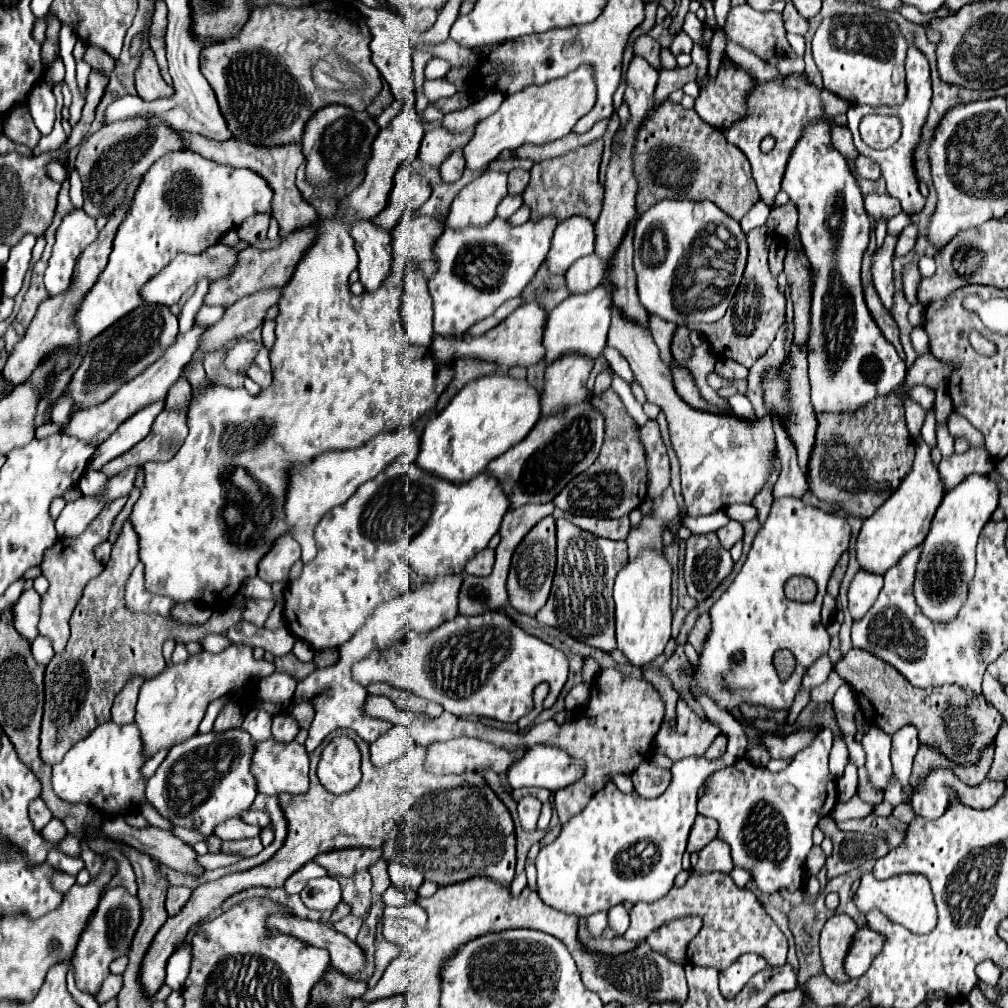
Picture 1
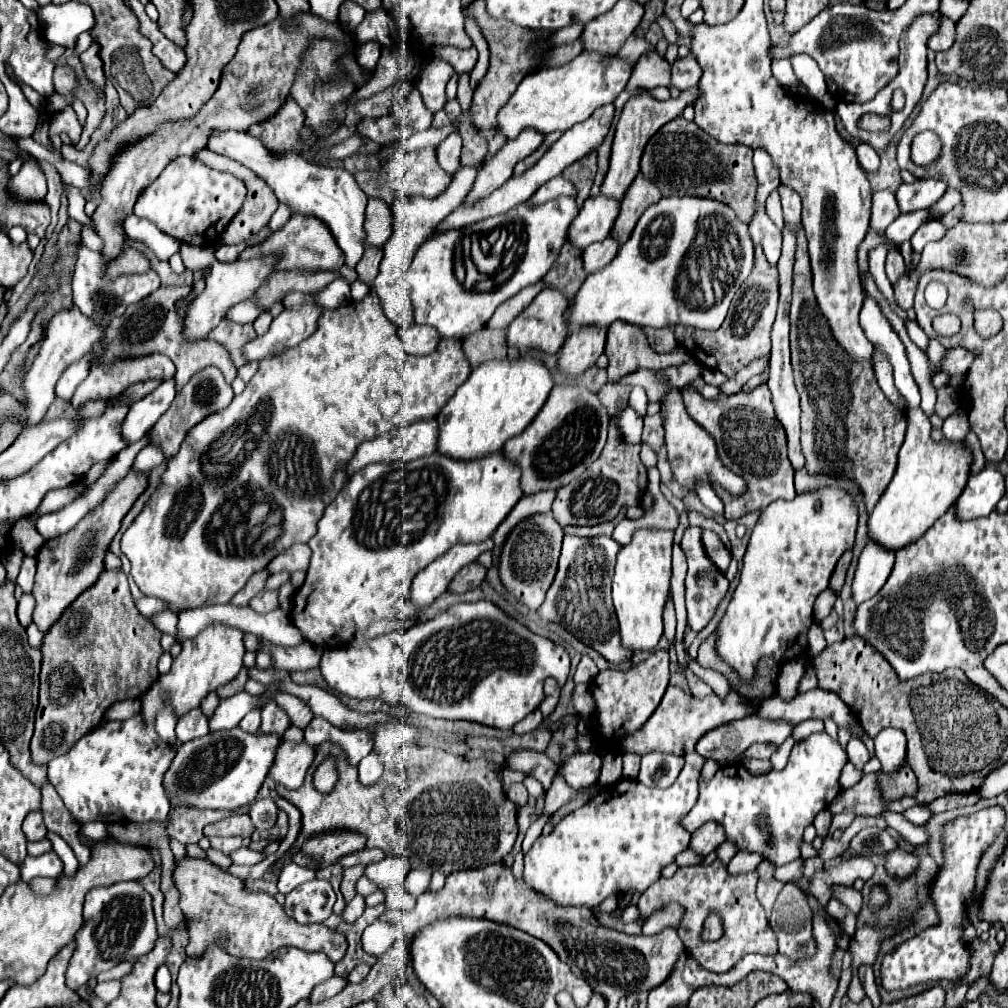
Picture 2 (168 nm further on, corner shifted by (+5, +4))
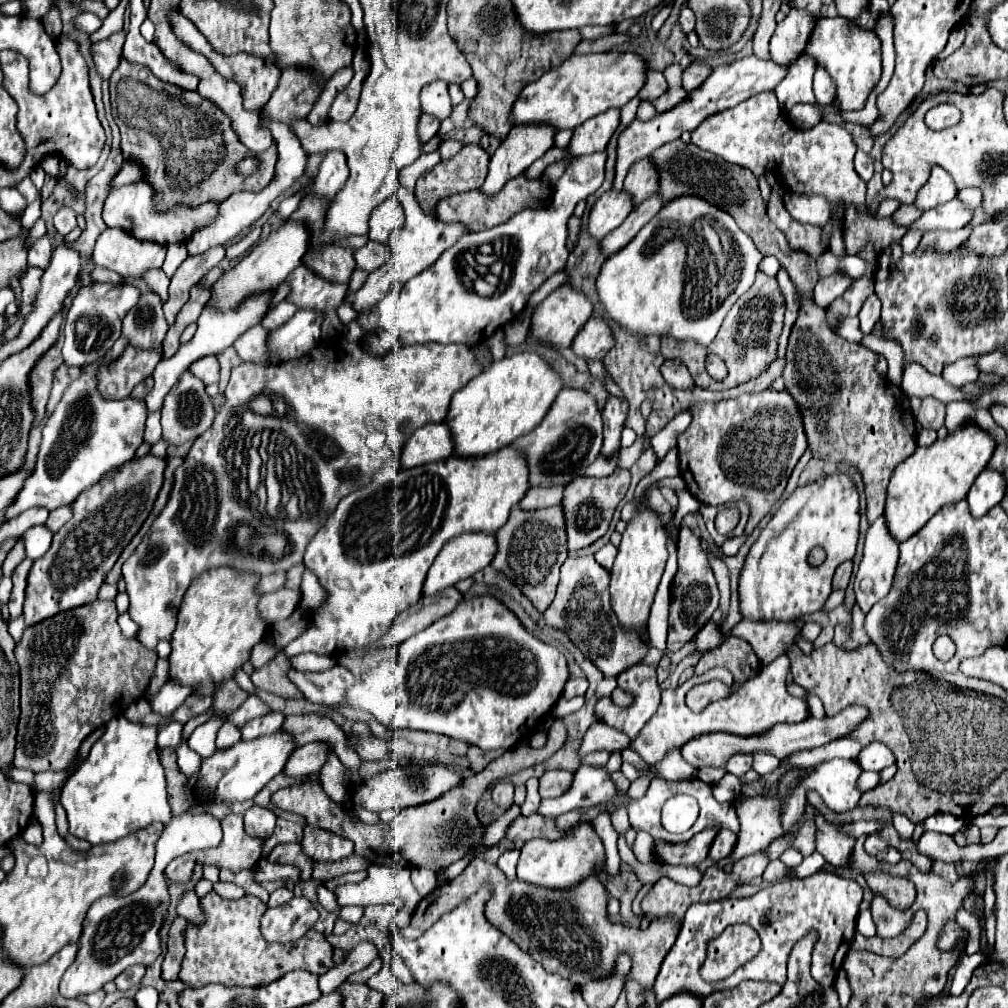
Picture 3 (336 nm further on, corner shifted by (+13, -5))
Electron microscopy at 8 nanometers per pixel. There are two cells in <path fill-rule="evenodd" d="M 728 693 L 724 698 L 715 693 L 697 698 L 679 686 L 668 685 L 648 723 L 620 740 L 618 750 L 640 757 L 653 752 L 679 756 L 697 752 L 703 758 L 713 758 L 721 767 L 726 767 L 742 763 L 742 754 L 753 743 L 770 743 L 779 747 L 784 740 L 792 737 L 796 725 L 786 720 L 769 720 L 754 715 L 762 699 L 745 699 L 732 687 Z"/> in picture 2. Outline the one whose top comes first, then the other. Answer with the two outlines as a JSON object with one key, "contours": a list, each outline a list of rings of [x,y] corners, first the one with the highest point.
{"contours":[[[[668,685],[663,699],[657,706],[656,712],[653,712],[653,715],[650,716],[648,723],[620,740],[618,750],[621,753],[637,754],[640,757],[653,752],[679,756],[694,752],[701,736],[709,730],[754,715],[763,701],[762,699],[745,699],[732,687],[728,693],[724,698],[719,698],[715,693],[705,696],[705,698],[697,698],[690,691],[686,691],[679,686]]],[[[751,715],[748,718],[722,724],[718,728],[713,728],[697,742],[694,752],[706,759],[716,760],[721,767],[734,766],[742,763],[742,754],[753,745],[753,743],[770,743],[776,747],[783,744],[784,740],[792,737],[796,725],[786,720],[769,720],[761,716]]]]}

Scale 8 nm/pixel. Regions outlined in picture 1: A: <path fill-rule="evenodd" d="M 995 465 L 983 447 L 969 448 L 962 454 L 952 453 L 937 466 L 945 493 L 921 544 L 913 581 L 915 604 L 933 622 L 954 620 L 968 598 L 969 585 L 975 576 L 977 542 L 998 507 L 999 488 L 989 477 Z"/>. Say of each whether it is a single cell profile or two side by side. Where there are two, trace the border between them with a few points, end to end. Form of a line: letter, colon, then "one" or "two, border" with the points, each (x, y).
A: two, border (988, 475), (976, 472), (970, 473), (956, 485), (945, 491)

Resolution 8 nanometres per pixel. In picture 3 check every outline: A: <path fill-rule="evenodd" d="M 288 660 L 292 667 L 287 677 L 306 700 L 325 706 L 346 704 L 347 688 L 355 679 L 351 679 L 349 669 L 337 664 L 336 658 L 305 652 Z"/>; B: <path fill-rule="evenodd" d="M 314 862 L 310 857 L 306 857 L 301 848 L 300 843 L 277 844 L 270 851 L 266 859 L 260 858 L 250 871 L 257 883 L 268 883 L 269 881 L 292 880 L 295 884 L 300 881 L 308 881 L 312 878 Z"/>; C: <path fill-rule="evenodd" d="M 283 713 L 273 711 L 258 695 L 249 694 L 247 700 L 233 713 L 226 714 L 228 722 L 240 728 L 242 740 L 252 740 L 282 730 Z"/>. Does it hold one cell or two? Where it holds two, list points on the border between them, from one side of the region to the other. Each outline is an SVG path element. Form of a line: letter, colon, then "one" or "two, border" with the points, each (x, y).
A: two, border (336, 664), (319, 671), (304, 671), (292, 667)
B: two, border (266, 860), (279, 864), (292, 864), (298, 870), (300, 880)
C: two, border (272, 710), (261, 716), (253, 717), (240, 728)

